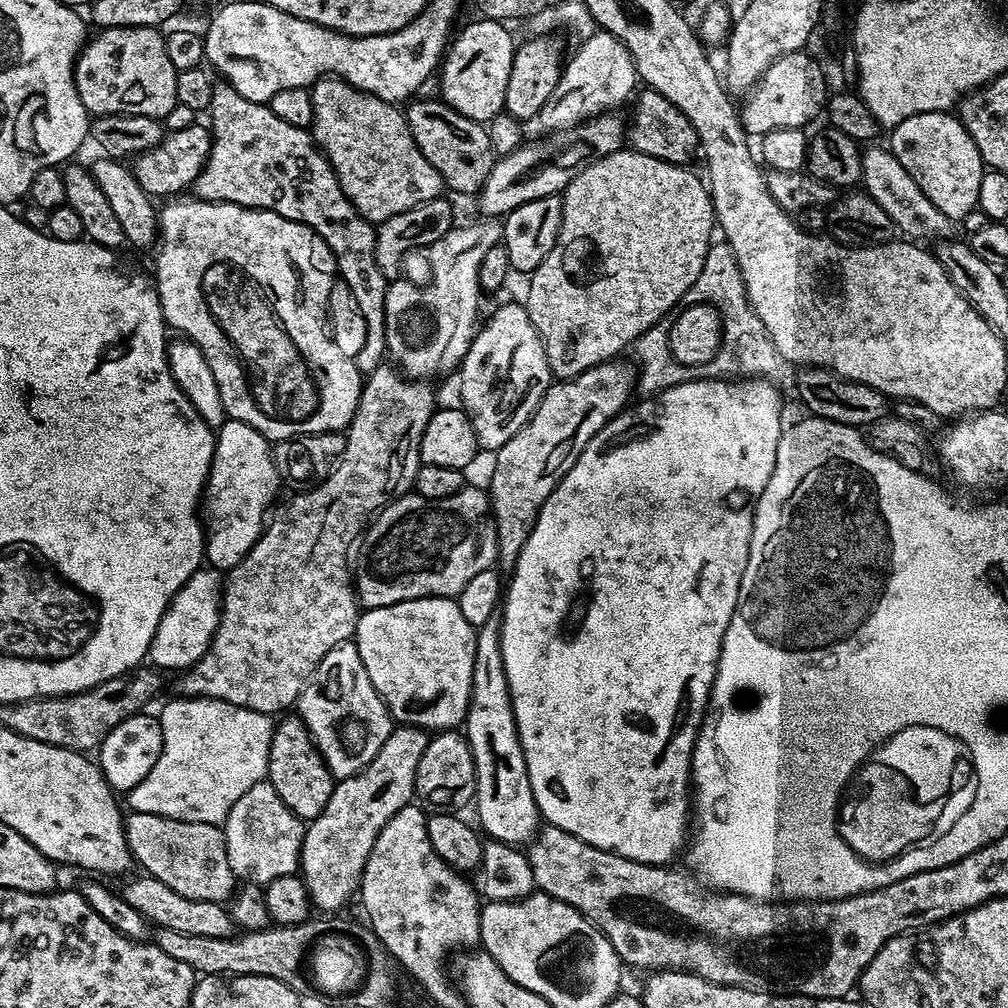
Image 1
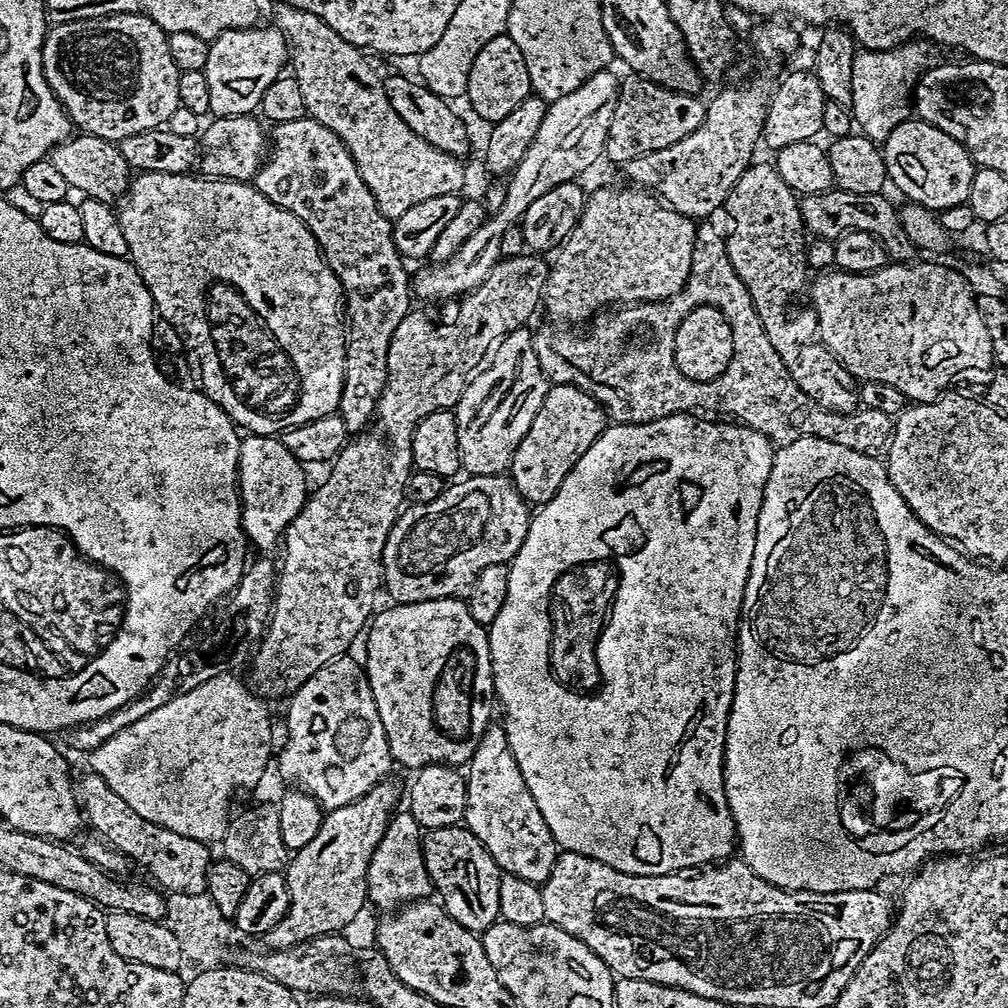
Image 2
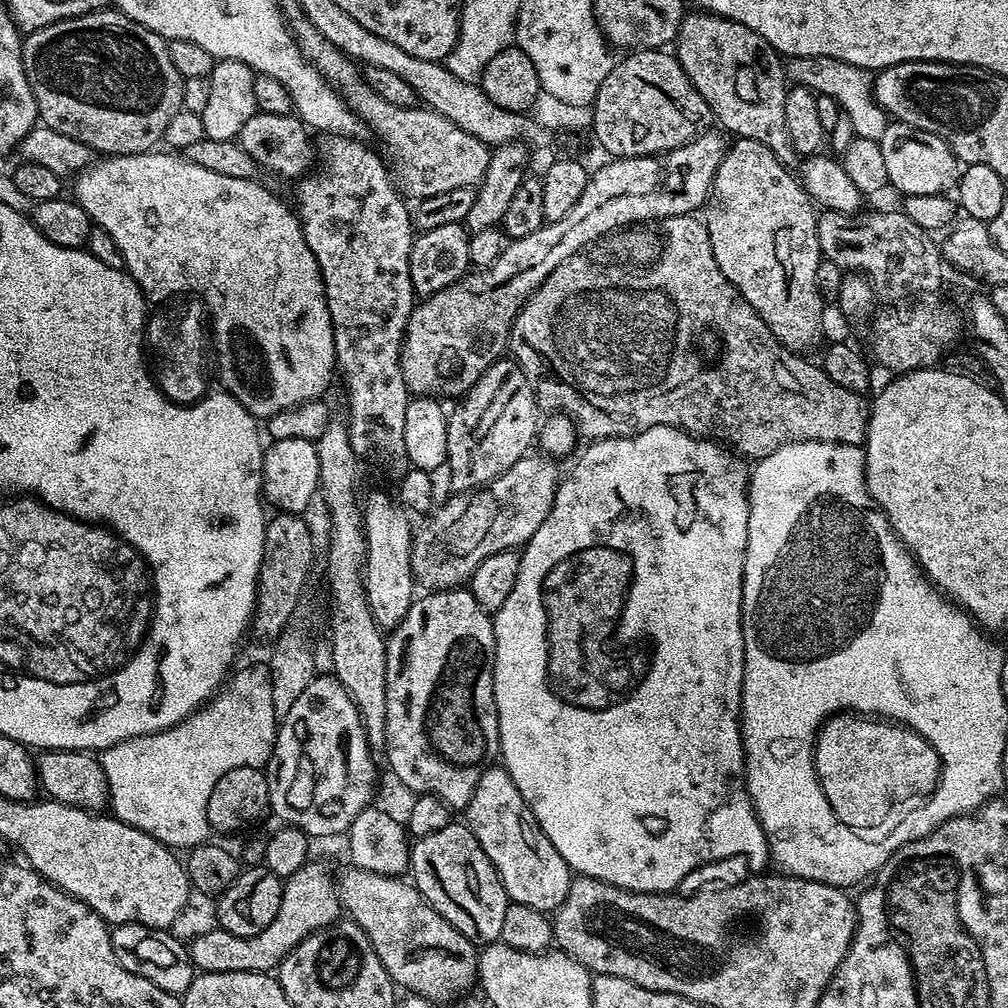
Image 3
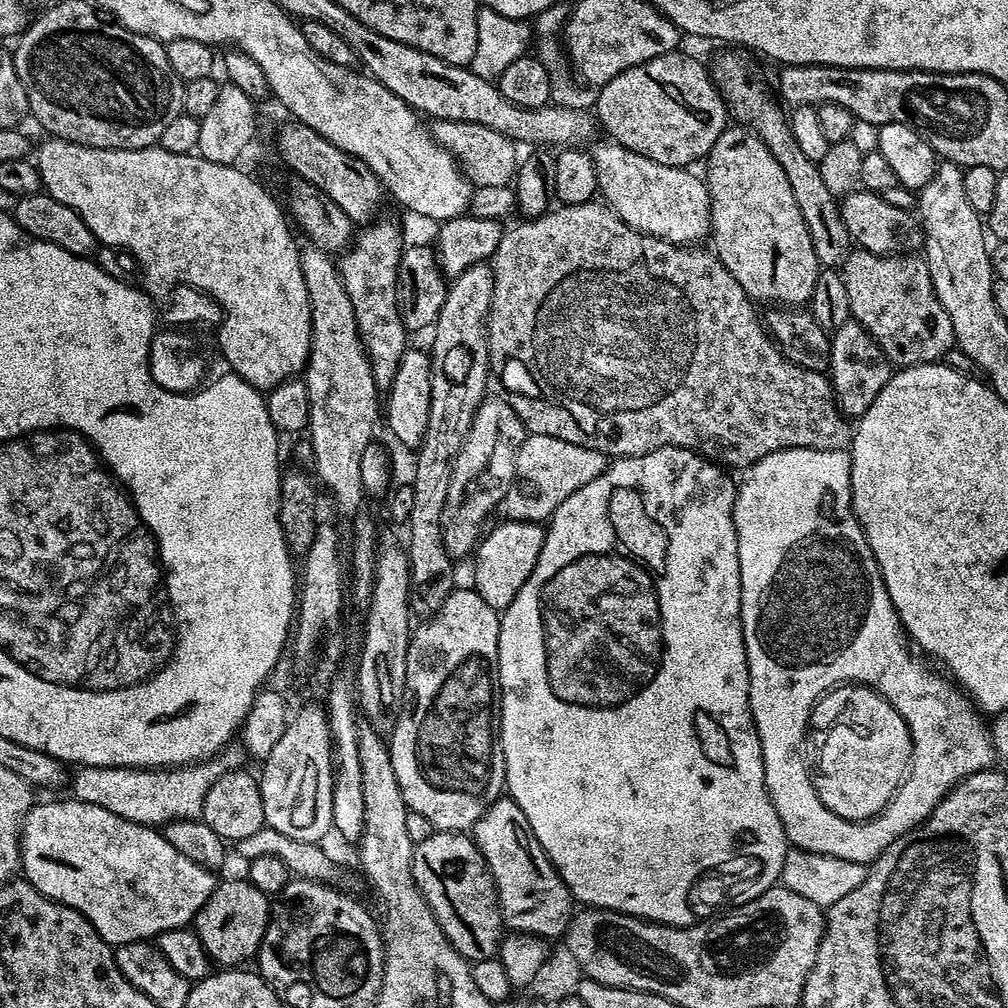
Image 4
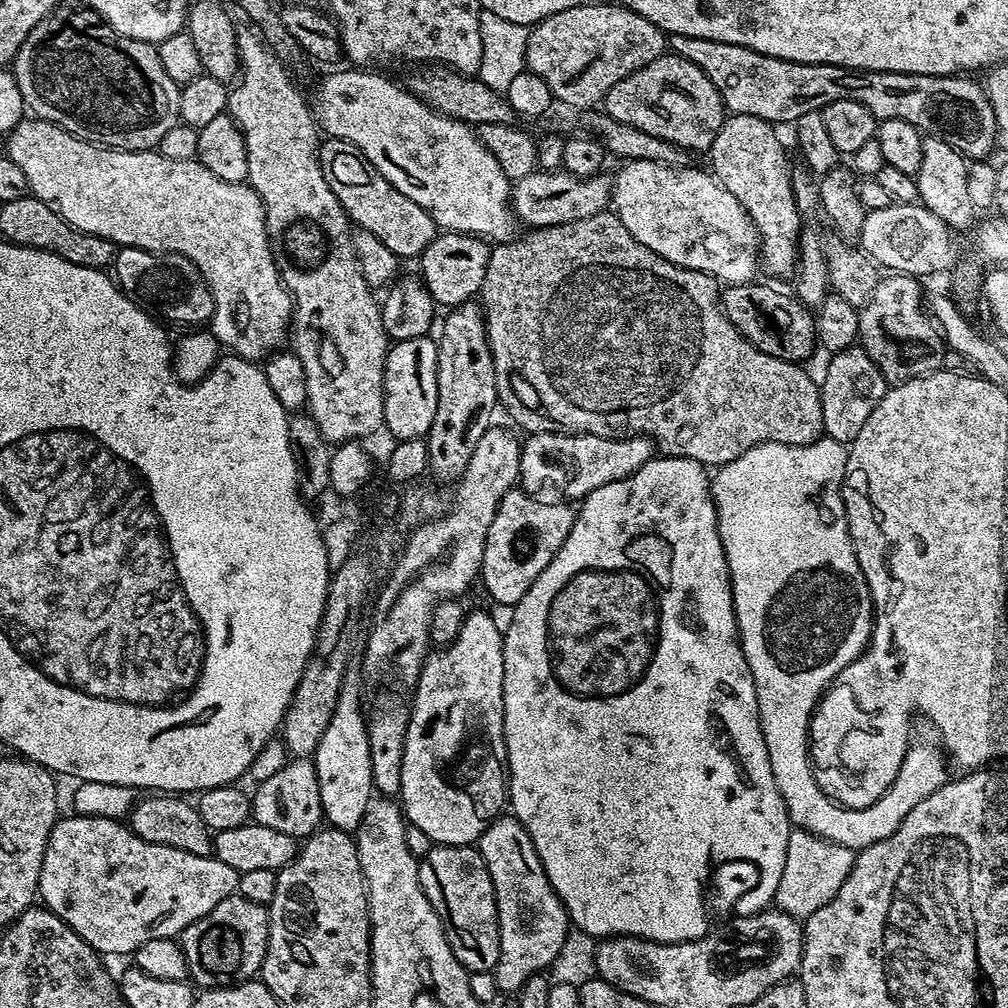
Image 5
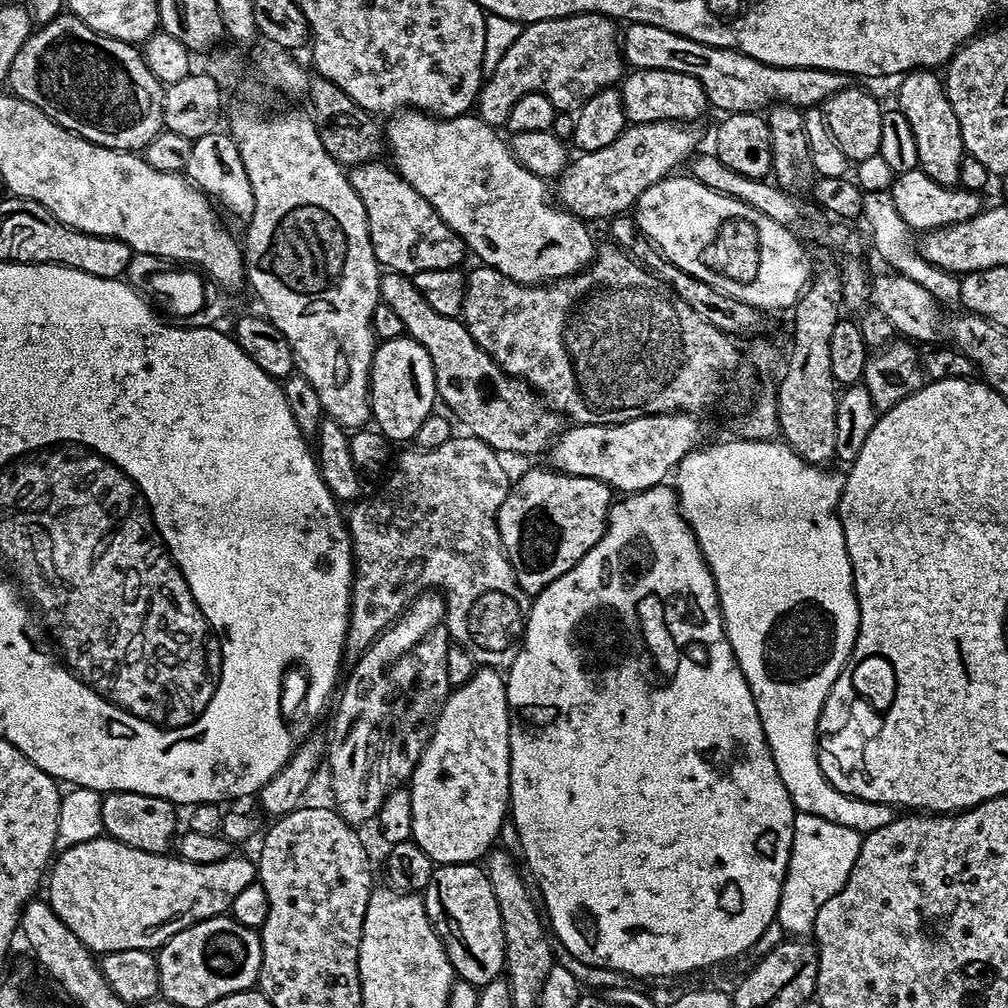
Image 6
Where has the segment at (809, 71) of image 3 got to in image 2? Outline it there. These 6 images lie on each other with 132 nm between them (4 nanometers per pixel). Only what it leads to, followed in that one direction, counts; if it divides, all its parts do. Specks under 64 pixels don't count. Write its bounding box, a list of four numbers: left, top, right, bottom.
[850,42,930,142]

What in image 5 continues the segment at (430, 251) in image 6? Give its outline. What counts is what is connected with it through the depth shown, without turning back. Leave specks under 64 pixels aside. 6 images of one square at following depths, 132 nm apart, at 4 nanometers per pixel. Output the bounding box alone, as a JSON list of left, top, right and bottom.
[319,138,438,258]

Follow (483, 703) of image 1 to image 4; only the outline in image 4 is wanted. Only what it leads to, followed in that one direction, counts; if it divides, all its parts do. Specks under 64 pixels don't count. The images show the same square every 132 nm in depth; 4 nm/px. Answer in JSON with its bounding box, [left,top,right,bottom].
[470,798,574,938]

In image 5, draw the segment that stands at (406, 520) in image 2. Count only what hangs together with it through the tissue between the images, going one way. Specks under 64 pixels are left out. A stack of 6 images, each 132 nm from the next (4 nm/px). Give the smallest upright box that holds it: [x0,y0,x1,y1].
[519,432,654,504]

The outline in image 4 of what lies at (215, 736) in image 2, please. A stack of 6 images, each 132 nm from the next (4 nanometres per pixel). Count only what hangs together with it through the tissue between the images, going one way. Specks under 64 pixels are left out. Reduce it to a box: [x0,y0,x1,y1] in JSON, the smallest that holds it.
[71,746,246,826]

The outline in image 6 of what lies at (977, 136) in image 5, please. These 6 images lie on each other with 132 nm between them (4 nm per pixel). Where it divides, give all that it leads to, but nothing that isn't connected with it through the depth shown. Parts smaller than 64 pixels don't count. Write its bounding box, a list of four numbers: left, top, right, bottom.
[622,23,850,113]

